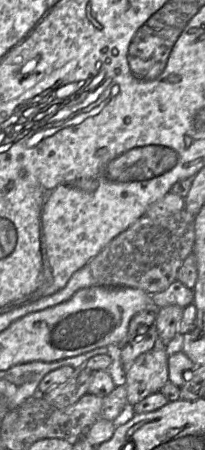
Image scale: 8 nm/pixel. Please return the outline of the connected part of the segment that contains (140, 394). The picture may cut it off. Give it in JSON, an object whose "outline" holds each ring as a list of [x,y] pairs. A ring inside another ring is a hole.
{"outline":[[[160,344],[137,357],[126,373],[127,405],[136,405],[169,382],[168,357],[165,346]]]}

